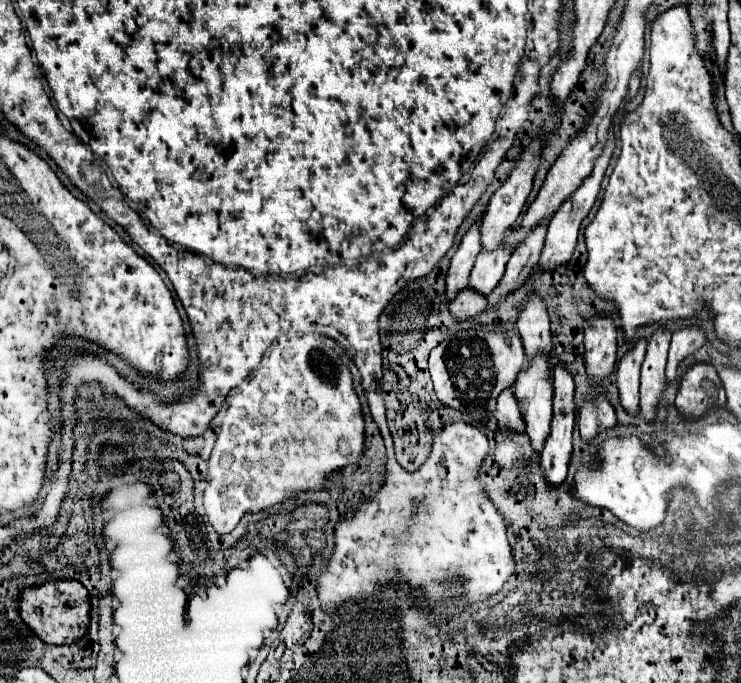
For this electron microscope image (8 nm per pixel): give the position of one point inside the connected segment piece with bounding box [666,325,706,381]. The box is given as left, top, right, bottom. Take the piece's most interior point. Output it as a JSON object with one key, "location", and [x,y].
{"location":[685,341]}

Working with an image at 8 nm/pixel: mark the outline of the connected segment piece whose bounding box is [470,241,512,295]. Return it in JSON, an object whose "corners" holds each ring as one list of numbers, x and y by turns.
{"corners":[[504,241,494,251,480,251,474,269,470,273,472,289,480,289,480,293,490,295,502,279,510,255,512,255,512,247,508,247]]}

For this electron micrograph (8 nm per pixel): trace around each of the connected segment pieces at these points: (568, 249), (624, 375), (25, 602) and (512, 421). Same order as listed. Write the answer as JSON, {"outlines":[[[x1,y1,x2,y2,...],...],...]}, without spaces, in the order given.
{"outlines":[[[610,127,608,131,608,139,606,139,606,145,604,145,604,151,598,155,596,163,594,163,594,169,592,173,582,181,582,185,564,201,564,205,560,205,560,209,554,213,554,217,550,219,550,225,548,225,548,235,546,235,546,243,544,243,544,249,542,249,542,257,540,257,540,269,556,269,558,265,562,263,568,263,572,259,572,253,574,253,574,247,576,247,576,239,578,239,578,231,580,231,580,223,582,219,588,215,588,211,592,209,594,201,596,201,596,195,600,191,600,183,602,183,602,177,606,173,606,167,608,167,608,161,612,157,612,151,616,147,616,137,614,137,614,131]],[[646,339,636,341,618,363,618,391,620,403,628,413,638,413,638,389,640,389,640,367,646,353]],[[72,579,48,581,42,585,32,585,22,589,18,601,18,613,22,621,44,641,52,645,70,645,72,641,84,637,90,617,90,595,86,587]],[[512,387,502,391,502,395,498,395,494,419,496,419,500,429,524,431,524,417,520,413,520,407,518,407,518,401,516,401,516,397,512,393]]]}

